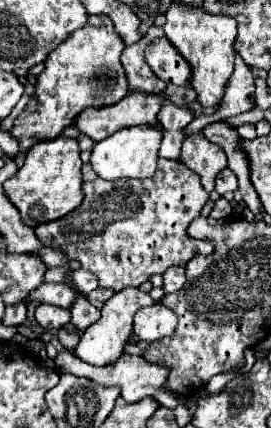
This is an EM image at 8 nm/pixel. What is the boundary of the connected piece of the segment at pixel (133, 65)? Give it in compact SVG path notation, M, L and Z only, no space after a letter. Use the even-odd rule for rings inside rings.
M149 36L141 38L139 44L127 46L121 54L121 64L125 68L125 74L127 74L131 88L143 90L147 94L157 94L157 92L165 90L165 84L163 84L163 80L159 80L151 72L149 64L143 60L143 52L147 48L147 42L149 42Z

